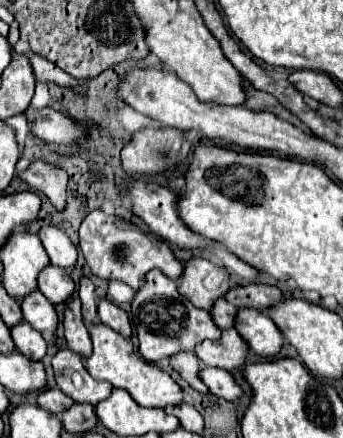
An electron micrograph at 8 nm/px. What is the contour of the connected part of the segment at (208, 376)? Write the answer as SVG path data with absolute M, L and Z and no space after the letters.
M203 366L199 378L205 382L205 386L209 388L211 394L215 394L219 398L225 398L229 402L237 400L243 394L241 392L241 386L231 378L231 374L225 372L225 370L221 370L221 368Z

